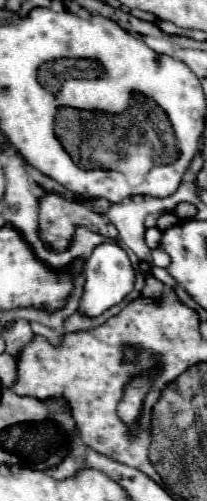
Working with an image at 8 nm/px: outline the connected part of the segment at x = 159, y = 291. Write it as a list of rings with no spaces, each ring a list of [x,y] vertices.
[[[147,277],[147,285],[145,285],[145,289],[141,291],[141,295],[139,297],[147,297],[147,299],[155,299],[155,301],[161,301],[165,295],[165,285],[161,283],[161,281],[157,281],[155,277]]]

